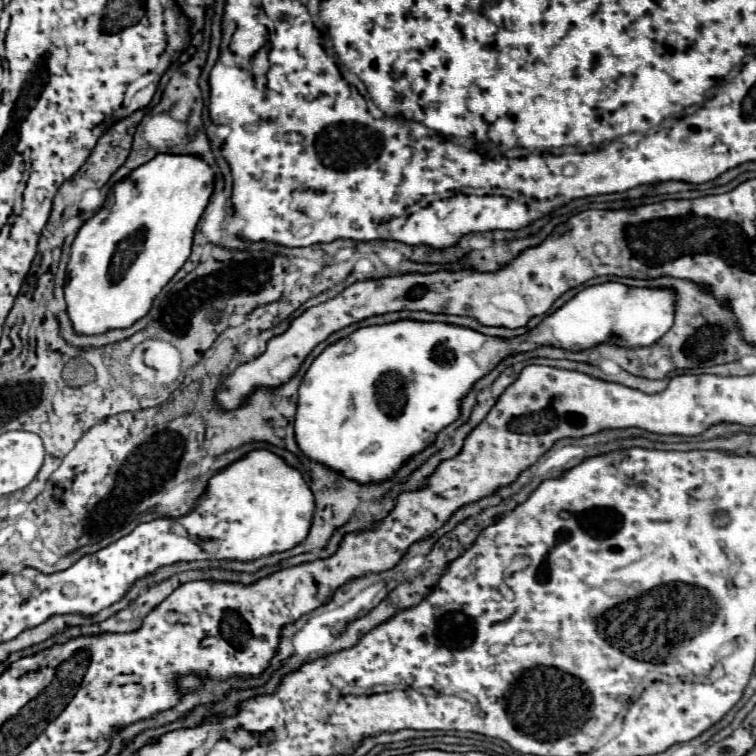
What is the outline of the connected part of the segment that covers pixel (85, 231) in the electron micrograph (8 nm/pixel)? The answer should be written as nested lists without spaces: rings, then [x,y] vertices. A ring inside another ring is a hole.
[[[159,153],[155,155],[151,161],[143,163],[141,167],[137,167],[135,171],[131,171],[125,179],[121,179],[119,183],[115,183],[111,197],[107,199],[107,203],[91,217],[83,223],[83,227],[79,229],[73,245],[71,245],[71,257],[69,257],[69,265],[67,265],[67,283],[65,283],[65,301],[67,301],[67,313],[73,321],[73,329],[81,335],[95,335],[95,333],[105,333],[109,329],[123,329],[123,327],[131,327],[137,319],[145,317],[153,299],[157,297],[157,293],[171,281],[171,277],[183,267],[183,263],[189,259],[191,255],[191,245],[193,245],[193,233],[195,227],[207,207],[207,201],[213,193],[213,183],[215,183],[215,175],[211,171],[211,167],[199,159],[197,155],[171,155],[171,153]]]

